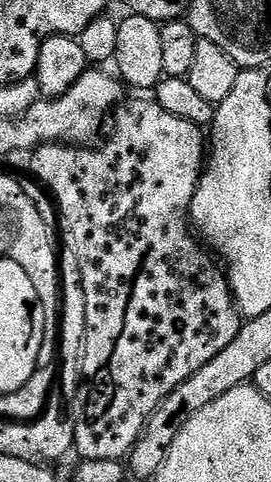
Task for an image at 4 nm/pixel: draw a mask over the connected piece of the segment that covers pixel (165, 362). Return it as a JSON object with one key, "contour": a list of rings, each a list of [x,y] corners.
{"contour":[[[130,97],[118,103],[109,127],[110,139],[99,150],[48,142],[29,155],[31,172],[58,201],[62,238],[78,261],[76,278],[84,288],[86,342],[82,345],[73,447],[82,460],[125,459],[140,440],[152,412],[192,372],[200,372],[208,360],[220,356],[236,340],[244,321],[235,307],[229,277],[196,237],[190,220],[190,205],[208,154],[203,127],[164,112],[153,97]]]}

